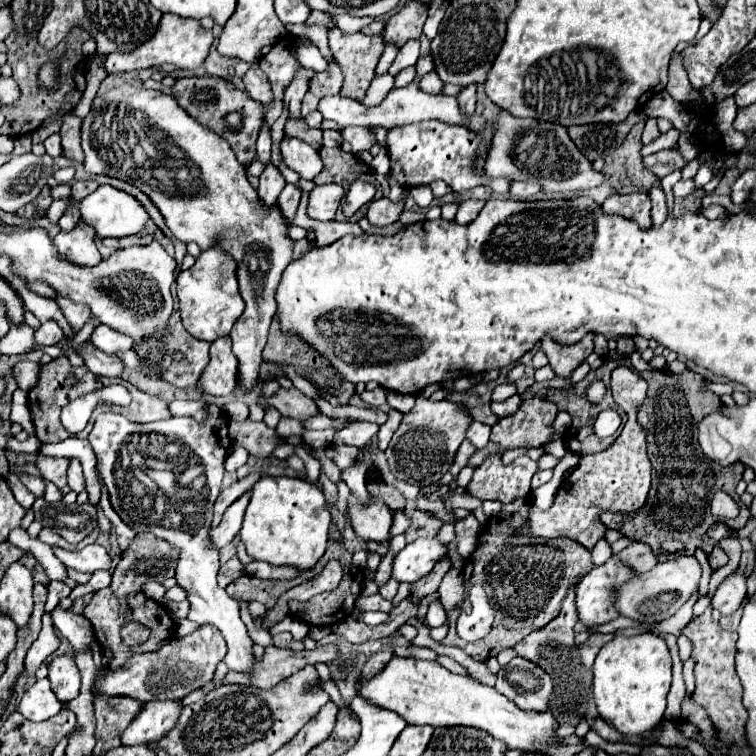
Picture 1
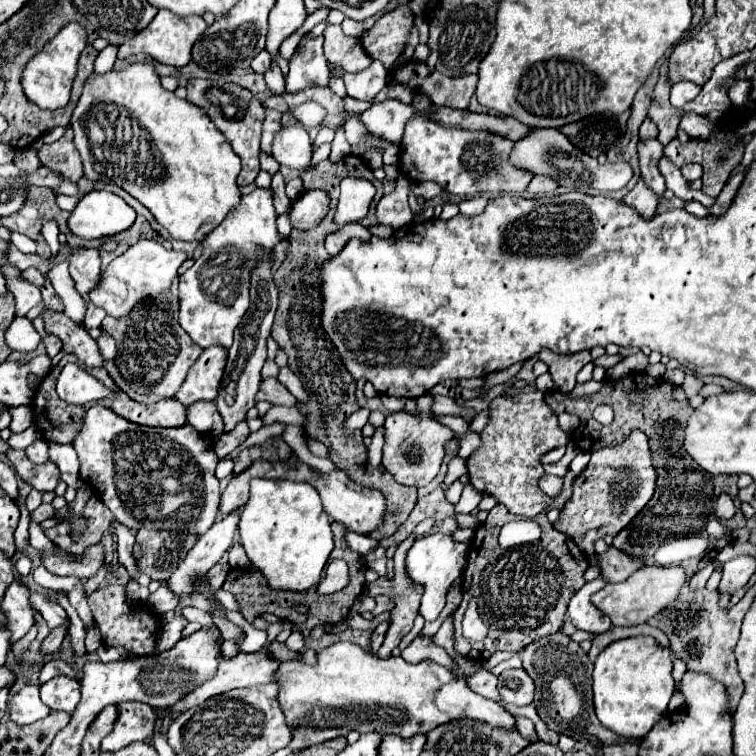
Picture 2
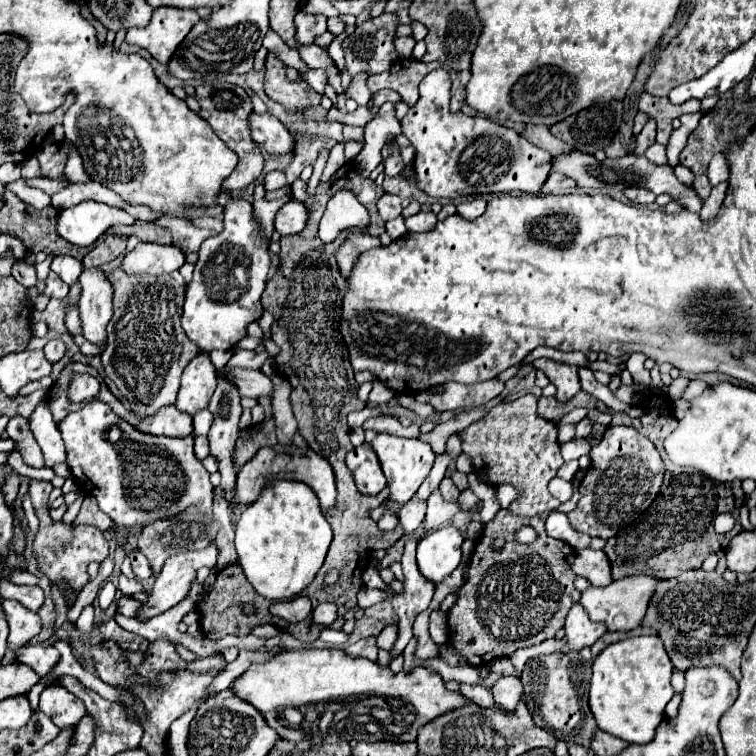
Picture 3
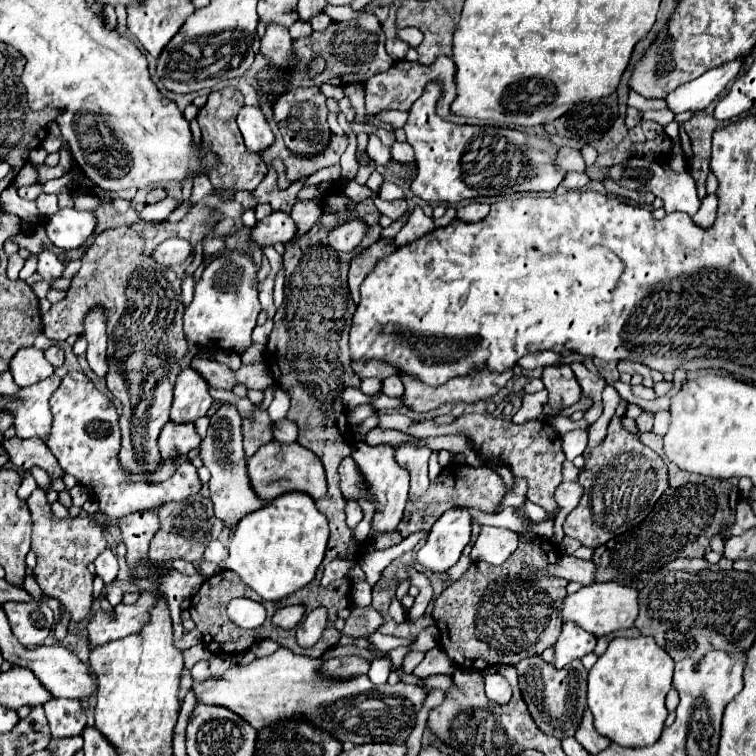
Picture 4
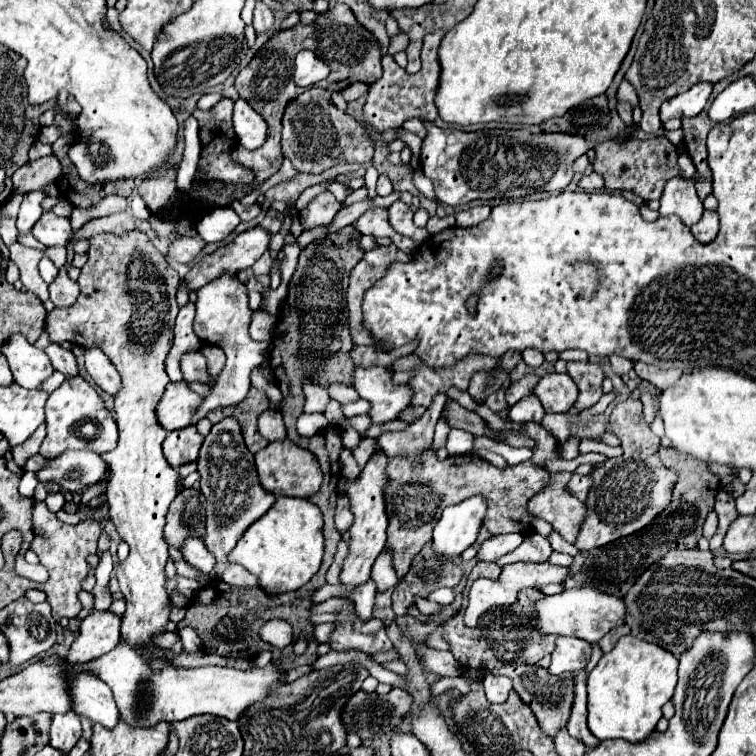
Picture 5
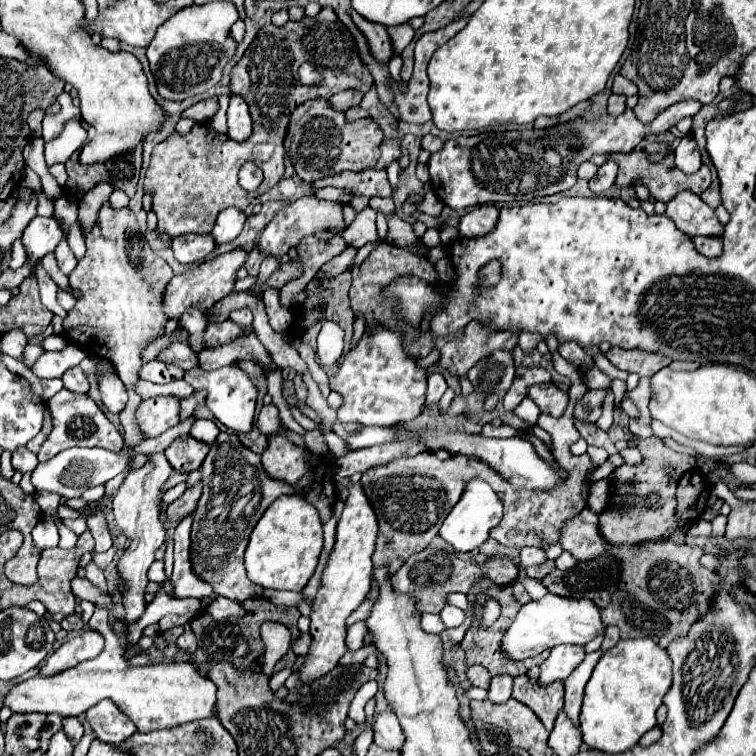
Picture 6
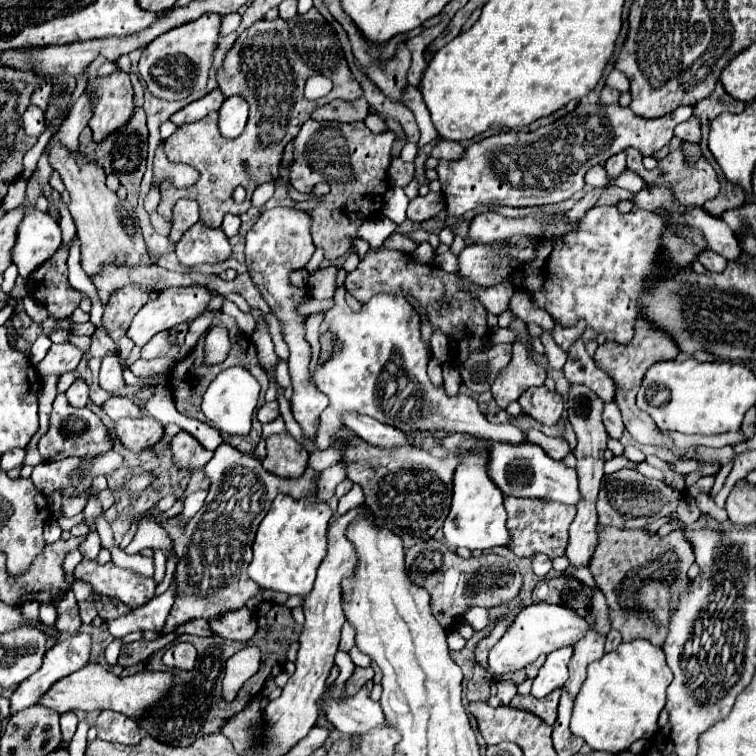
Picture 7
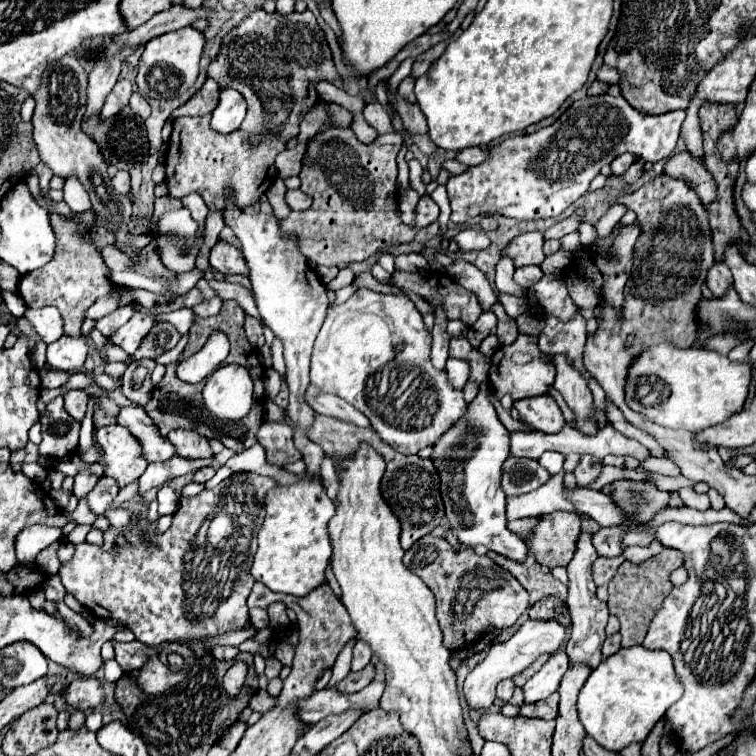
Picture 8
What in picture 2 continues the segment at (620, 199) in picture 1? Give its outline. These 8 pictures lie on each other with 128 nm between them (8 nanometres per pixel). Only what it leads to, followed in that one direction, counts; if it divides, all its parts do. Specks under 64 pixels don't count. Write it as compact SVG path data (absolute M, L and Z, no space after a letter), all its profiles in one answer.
M640 178L638 184L628 192L628 196L624 198L624 204L636 208L644 218L652 218L656 212L660 198L646 186L646 182Z

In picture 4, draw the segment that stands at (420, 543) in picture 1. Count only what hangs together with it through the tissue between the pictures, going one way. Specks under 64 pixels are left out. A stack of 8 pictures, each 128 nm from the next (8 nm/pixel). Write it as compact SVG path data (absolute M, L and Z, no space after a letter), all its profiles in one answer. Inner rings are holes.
M450 508L448 512L444 512L432 526L430 534L428 534L428 540L426 544L418 550L418 562L428 568L428 570L434 570L434 572L442 572L442 570L448 570L452 568L462 550L468 546L470 542L470 536L472 536L472 516L466 508ZM430 650L426 654L426 658L414 668L414 676L416 678L426 678L426 676L432 676L432 674L452 674L454 672L454 664L452 660L440 650Z

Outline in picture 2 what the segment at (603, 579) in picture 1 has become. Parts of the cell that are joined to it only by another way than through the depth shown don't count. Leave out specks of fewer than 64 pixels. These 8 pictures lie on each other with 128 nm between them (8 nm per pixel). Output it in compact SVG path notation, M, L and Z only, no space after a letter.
M596 578L590 584L584 584L580 588L580 592L576 592L572 596L572 600L568 604L568 620L572 622L572 626L576 630L584 630L584 632L598 636L612 628L612 622L604 614L596 612L596 608L592 608L592 602L590 602L590 596L604 586L606 586L606 582L602 578Z

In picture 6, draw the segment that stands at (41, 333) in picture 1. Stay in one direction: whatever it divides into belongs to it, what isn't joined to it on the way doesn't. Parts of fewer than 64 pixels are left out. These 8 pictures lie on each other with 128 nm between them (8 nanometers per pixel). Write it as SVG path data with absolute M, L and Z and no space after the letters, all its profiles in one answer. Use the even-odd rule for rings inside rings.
M29 343L24 351L24 364L26 367L31 368L33 363L44 352L44 349L40 345ZM80 366L68 370L68 372L62 376L62 380L64 380L64 388L70 390L70 392L76 392L76 394L86 394L88 388L90 388L88 378L86 378L84 372L80 370Z

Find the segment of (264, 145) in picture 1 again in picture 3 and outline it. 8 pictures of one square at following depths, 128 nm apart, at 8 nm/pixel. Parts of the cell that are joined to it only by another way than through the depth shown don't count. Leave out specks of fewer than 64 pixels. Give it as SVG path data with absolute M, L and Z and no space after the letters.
M278 170L266 174L266 178L264 178L264 188L266 188L266 192L280 190L280 188L284 188L286 184L288 184L288 182L286 182L286 176L284 176L282 172L278 172Z

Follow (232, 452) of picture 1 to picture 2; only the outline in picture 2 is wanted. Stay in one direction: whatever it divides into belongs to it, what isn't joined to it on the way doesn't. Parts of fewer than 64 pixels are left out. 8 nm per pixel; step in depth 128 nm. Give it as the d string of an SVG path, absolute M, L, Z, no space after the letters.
M224 458L219 460L218 466L215 470L216 477L221 480L222 478L233 473L234 468L234 459L233 458Z

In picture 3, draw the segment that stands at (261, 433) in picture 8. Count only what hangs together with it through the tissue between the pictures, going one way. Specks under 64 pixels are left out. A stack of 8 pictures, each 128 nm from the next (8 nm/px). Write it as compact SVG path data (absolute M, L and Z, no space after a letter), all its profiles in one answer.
M276 444L276 446L260 448L256 452L256 456L240 468L238 480L236 480L236 492L234 492L234 498L232 498L232 506L248 506L252 502L256 502L260 492L276 480L296 480L296 482L308 484L316 492L322 510L332 508L332 504L336 502L336 484L334 484L334 476L332 476L332 468L330 468L328 460L324 460L320 454L312 452L310 448Z

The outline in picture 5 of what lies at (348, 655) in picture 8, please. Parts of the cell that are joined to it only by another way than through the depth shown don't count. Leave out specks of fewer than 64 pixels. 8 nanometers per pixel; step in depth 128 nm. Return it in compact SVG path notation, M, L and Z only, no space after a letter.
M380 554L372 566L372 580L376 584L376 592L386 592L388 588L392 588L398 578L396 578L396 572L392 572L392 566L390 566L390 560L388 560L388 554Z

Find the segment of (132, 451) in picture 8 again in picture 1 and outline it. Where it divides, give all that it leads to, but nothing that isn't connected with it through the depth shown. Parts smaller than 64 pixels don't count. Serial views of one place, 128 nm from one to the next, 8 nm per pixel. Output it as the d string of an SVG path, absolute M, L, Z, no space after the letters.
M220 338L210 346L210 362L204 368L196 388L210 396L228 396L236 388L236 356L230 350L230 338Z

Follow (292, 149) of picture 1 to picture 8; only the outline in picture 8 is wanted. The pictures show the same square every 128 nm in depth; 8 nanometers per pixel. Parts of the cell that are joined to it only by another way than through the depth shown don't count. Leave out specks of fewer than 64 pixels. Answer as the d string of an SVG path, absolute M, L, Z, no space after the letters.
M222 88L220 102L212 112L210 128L220 134L234 132L236 128L240 128L244 116L246 116L246 100L240 96L240 92L232 88Z

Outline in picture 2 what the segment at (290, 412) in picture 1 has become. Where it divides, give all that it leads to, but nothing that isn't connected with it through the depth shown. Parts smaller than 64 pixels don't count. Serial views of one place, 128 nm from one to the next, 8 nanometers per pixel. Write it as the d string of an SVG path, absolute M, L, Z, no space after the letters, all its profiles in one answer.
M262 378L256 400L266 400L270 404L282 406L296 406L296 398L276 378Z

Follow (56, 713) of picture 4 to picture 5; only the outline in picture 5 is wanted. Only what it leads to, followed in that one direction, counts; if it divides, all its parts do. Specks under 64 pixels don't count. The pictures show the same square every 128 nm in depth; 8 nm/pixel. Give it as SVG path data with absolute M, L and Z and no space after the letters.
M76 712L54 714L52 728L50 728L50 746L52 748L60 750L62 754L68 754L80 736L82 736L82 728L80 728L80 718L76 716Z

